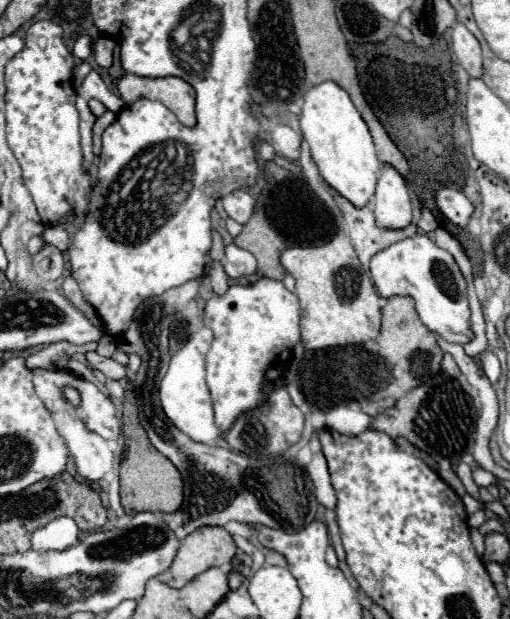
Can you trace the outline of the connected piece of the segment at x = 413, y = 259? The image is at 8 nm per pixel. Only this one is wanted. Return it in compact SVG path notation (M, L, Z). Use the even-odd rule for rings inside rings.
M407 237L373 255L371 277L377 291L387 299L395 295L411 295L415 299L415 309L421 323L435 335L461 345L473 339L473 331L469 327L471 309L467 301L465 279L449 251L437 247L429 237Z

